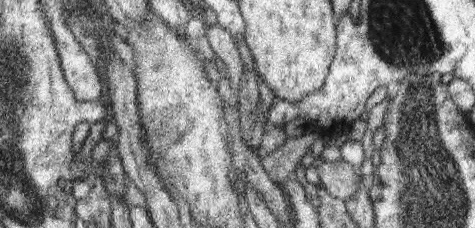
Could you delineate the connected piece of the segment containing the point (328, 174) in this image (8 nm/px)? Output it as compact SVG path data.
M317 158L312 166L317 168L321 177L319 187L328 192L330 196L340 200L348 200L356 194L360 180L365 178L361 175L360 168L345 161L327 162Z

